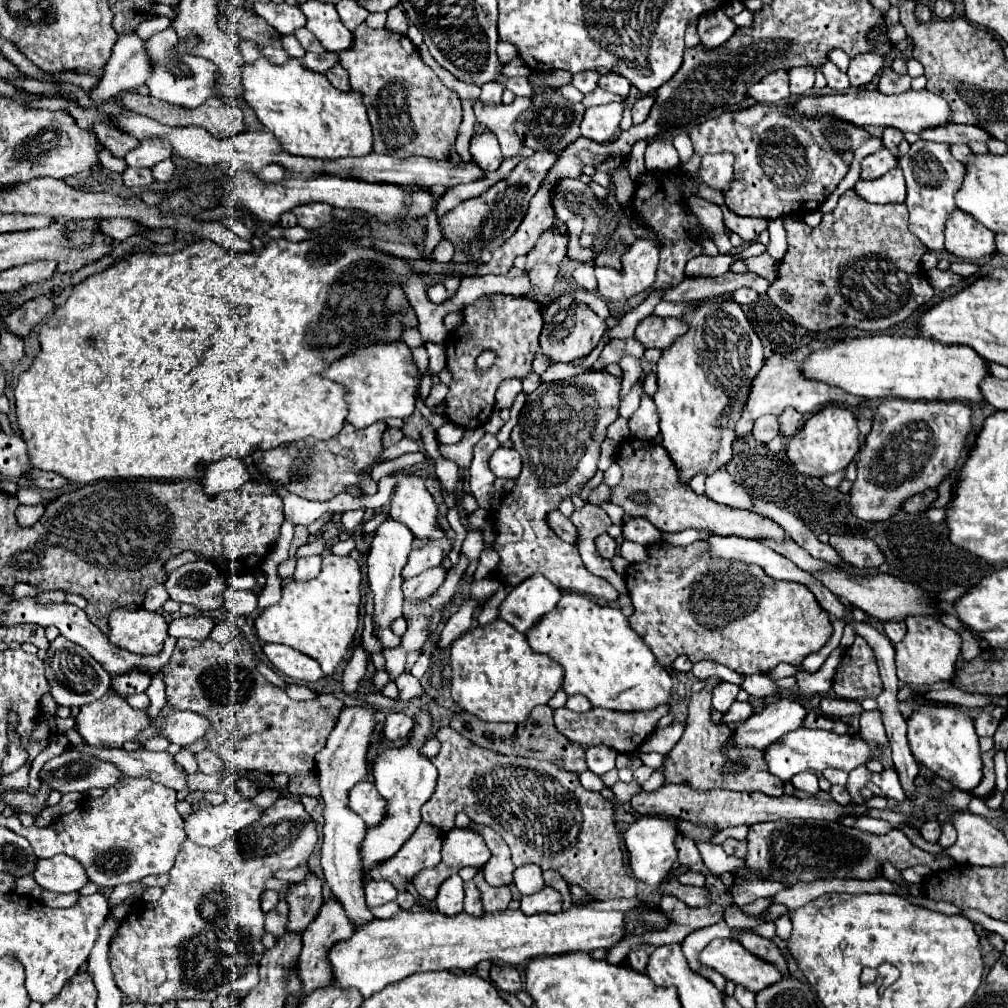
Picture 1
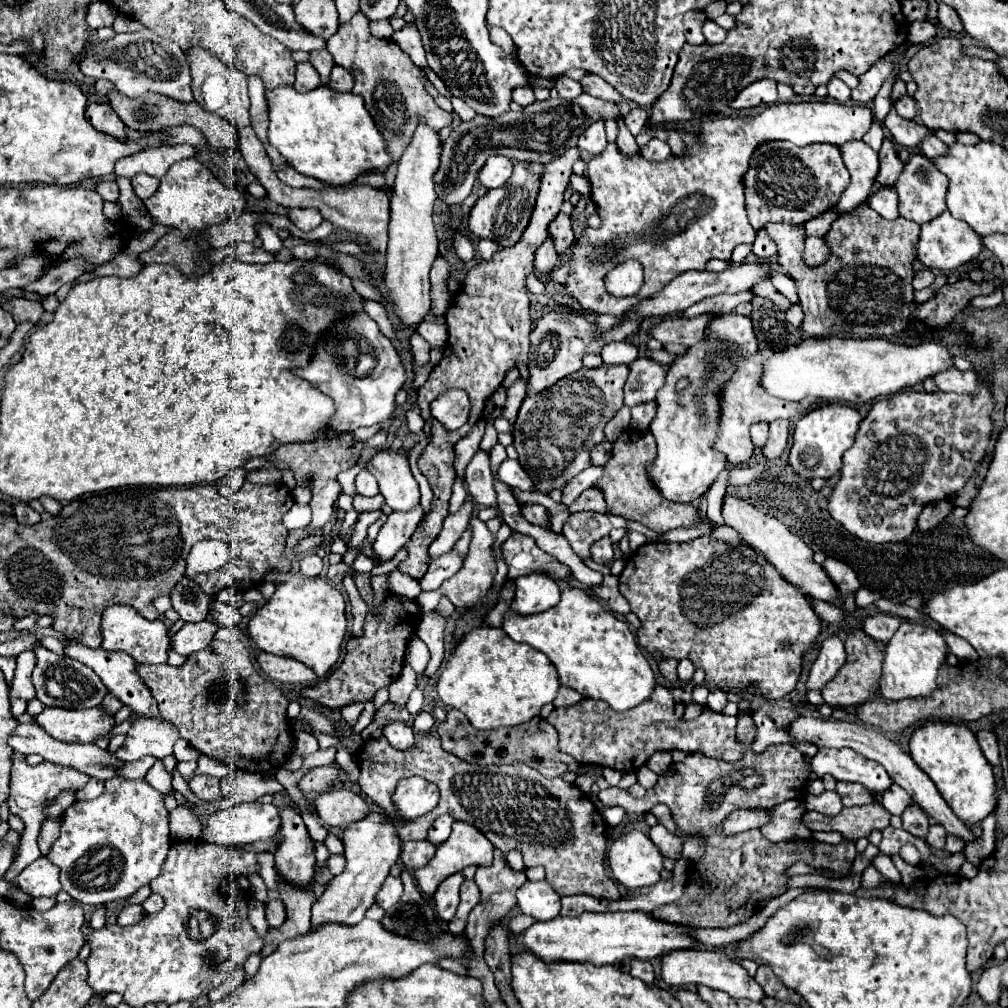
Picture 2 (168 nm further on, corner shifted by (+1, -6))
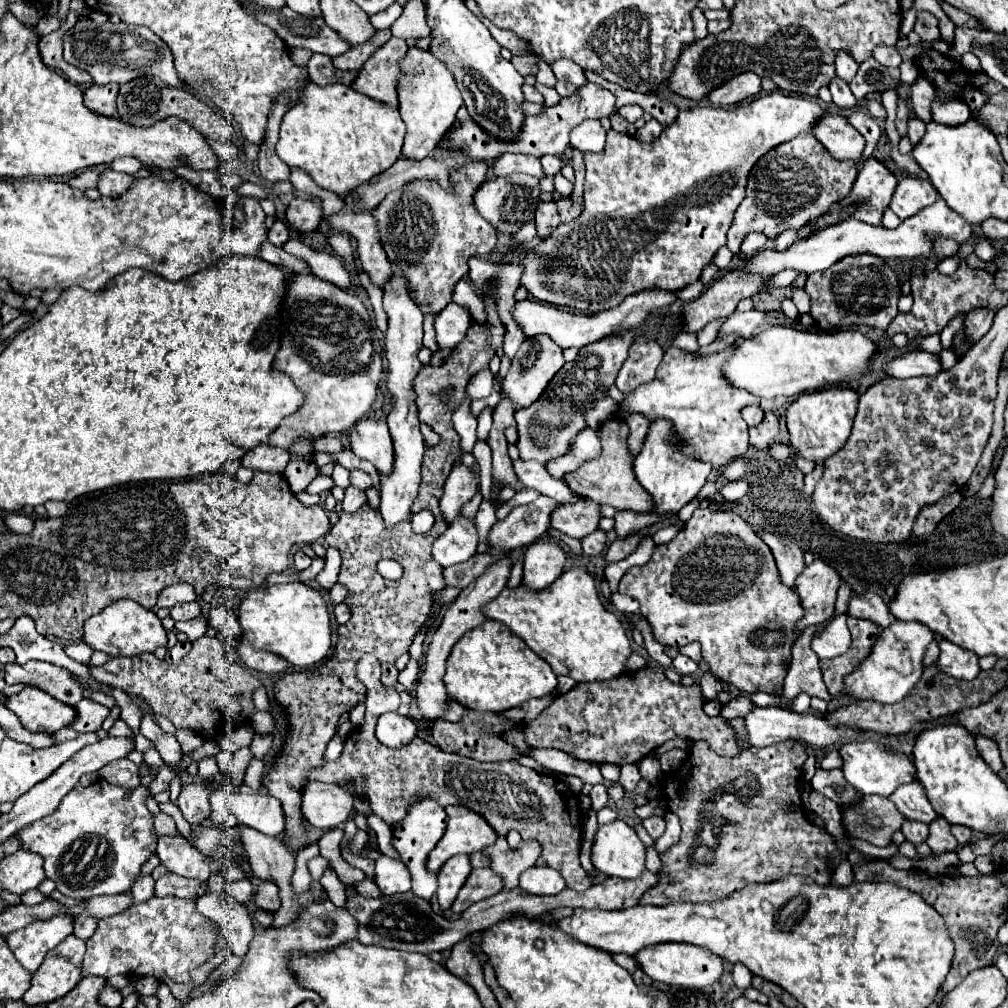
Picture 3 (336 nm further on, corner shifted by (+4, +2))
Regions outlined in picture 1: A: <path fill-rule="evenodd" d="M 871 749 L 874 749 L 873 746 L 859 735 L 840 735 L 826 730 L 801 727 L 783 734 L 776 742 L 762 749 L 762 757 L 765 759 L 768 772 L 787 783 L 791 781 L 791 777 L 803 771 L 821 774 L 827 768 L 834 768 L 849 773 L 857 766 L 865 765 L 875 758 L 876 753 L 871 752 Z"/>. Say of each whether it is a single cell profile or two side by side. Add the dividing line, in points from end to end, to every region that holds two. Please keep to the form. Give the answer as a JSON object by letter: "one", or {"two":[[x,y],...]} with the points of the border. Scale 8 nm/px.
{"A":"one"}

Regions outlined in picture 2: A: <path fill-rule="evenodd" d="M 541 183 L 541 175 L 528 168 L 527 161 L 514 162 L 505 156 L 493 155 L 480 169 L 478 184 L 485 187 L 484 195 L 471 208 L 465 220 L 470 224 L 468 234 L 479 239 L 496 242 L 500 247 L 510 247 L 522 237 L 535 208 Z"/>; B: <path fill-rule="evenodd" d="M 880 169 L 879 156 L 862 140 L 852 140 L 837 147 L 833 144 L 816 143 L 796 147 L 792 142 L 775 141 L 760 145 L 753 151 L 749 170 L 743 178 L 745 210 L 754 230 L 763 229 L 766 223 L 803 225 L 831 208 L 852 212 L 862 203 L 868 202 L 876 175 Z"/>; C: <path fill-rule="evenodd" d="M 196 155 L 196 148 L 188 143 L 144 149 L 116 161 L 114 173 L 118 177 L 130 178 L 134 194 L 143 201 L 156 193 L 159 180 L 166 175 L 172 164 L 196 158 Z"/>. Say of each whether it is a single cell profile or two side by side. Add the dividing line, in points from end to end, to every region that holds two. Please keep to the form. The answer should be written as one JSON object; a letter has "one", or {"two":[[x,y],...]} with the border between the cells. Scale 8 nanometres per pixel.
{"A":{"two":[[515,162],[511,174],[499,187],[486,190]]},"B":{"two":[[839,147],[839,154],[850,179],[840,194],[835,207]]},"C":{"two":[[130,178],[142,172],[152,175],[158,181]]}}

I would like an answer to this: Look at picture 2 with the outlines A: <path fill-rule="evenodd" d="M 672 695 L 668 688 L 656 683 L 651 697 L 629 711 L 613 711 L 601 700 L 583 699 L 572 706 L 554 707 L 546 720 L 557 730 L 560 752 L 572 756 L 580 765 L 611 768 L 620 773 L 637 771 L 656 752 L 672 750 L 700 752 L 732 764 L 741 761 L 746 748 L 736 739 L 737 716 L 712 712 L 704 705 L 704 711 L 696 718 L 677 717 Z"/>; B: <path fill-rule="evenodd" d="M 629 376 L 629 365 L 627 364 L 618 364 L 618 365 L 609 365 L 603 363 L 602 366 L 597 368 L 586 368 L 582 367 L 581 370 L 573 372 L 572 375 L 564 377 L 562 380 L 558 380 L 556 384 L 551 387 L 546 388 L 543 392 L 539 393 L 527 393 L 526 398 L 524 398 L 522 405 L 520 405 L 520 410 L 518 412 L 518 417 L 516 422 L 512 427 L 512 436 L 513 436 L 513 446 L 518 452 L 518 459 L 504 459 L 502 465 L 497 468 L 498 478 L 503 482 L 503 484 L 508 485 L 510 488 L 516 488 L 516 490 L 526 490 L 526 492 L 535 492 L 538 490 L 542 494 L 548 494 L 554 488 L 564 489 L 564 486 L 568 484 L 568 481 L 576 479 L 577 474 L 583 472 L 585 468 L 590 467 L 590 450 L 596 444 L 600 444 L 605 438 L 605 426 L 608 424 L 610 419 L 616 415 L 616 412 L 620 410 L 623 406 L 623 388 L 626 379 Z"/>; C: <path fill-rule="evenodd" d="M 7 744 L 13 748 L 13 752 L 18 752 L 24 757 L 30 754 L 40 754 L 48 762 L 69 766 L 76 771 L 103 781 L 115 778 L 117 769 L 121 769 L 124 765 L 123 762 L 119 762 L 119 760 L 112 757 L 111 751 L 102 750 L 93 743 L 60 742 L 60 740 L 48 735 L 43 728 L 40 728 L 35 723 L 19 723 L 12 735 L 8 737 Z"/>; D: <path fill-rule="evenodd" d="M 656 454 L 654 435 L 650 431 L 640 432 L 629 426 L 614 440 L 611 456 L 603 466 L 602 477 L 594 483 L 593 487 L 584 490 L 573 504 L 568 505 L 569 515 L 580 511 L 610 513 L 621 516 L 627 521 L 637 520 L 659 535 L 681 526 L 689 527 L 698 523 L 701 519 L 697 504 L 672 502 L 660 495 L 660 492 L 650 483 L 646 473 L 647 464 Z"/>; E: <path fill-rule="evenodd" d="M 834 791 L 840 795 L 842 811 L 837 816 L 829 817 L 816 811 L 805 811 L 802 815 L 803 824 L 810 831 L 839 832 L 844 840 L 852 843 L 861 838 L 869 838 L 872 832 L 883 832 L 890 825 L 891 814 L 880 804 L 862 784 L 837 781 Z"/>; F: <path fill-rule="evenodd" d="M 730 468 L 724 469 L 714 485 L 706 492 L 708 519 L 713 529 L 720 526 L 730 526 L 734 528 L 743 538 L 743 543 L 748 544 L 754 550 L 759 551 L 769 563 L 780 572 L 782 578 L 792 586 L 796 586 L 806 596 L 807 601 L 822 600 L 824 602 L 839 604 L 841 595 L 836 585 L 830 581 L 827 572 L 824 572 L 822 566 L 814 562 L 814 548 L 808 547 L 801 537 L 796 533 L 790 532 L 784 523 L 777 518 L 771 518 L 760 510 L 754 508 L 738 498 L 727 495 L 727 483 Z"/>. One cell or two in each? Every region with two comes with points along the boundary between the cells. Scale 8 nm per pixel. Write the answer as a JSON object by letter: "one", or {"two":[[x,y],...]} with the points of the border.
{"A":"one","B":{"two":[[518,458],[520,465],[537,489]]},"C":"one","D":{"two":[[593,487],[595,486],[600,490],[609,512]]},"E":{"two":[[874,801],[863,805],[842,807]]},"F":{"two":[[726,494],[723,497],[721,506],[721,516],[725,524]]}}

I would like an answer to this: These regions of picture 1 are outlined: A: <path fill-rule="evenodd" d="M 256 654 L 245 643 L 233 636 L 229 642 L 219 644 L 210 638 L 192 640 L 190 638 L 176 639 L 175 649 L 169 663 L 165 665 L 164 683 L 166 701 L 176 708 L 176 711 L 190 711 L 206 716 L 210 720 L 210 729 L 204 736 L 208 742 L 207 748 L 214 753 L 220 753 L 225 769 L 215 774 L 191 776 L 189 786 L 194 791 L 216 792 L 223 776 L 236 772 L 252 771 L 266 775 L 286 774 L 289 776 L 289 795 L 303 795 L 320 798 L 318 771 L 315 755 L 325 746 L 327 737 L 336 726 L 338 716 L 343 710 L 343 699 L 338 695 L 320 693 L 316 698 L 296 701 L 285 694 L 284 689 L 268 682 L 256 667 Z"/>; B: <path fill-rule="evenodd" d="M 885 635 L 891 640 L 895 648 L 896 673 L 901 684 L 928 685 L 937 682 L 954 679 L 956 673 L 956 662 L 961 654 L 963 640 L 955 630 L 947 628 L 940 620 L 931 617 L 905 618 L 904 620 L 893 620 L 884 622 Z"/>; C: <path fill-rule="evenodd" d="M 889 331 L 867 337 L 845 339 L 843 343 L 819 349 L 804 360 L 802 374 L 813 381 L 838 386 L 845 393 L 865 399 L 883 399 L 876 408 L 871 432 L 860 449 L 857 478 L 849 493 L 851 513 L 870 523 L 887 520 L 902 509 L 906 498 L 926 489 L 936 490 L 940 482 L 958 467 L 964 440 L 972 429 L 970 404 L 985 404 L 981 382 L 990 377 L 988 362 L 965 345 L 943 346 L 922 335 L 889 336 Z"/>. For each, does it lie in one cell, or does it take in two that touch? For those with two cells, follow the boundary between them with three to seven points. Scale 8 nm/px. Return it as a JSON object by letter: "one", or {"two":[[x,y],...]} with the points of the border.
{"A":"one","B":{"two":[[904,621],[906,625],[904,636],[894,645]]},"C":{"two":[[883,400],[896,397],[907,400],[927,401],[958,400],[967,403]]}}

